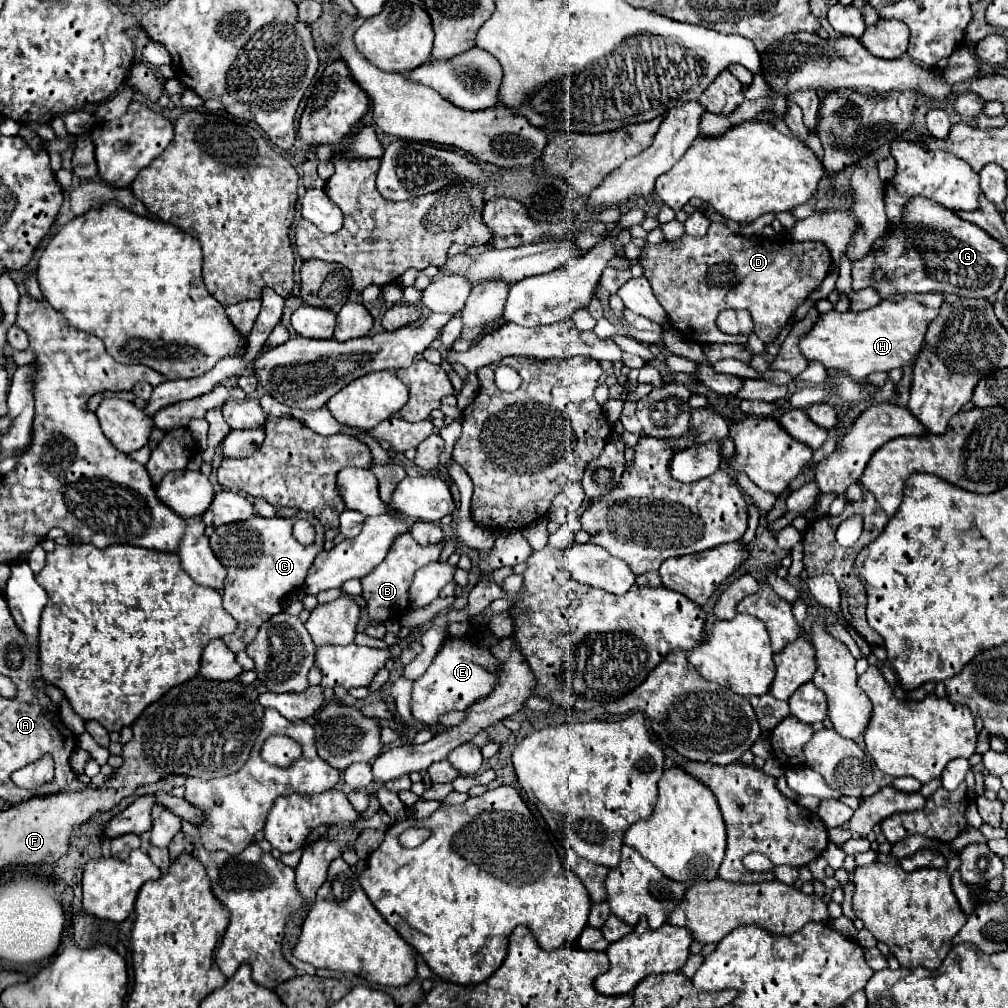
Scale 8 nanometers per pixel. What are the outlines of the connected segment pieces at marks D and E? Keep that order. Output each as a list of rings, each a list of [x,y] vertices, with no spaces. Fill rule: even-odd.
[[[712,222],[708,232],[700,238],[684,234],[680,240],[664,240],[660,244],[646,244],[642,250],[638,264],[644,268],[644,276],[648,278],[652,292],[660,306],[666,310],[670,324],[676,328],[678,334],[684,338],[698,342],[698,344],[746,344],[746,334],[724,334],[716,318],[722,310],[748,310],[754,322],[754,334],[764,342],[772,342],[788,318],[802,306],[812,292],[814,292],[831,270],[832,258],[826,246],[820,242],[784,242],[784,244],[770,244],[758,238],[744,238],[734,234],[726,224]]]
[[[476,636],[472,642],[468,638],[448,638],[440,652],[436,654],[430,668],[412,684],[412,702],[410,710],[414,720],[436,728],[440,724],[440,716],[452,710],[464,710],[472,706],[478,698],[488,696],[498,680],[498,666],[500,662],[492,658],[488,648],[478,648]],[[492,664],[492,672],[490,672]]]

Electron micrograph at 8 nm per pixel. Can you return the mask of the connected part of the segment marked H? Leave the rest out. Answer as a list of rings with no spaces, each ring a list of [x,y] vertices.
[[[908,294],[908,300],[904,296],[882,300],[878,306],[862,310],[862,312],[838,312],[830,310],[826,314],[820,314],[814,322],[812,330],[800,338],[800,352],[808,362],[820,362],[826,370],[842,370],[856,382],[864,380],[872,372],[888,372],[892,368],[902,368],[906,364],[912,364],[918,352],[918,346],[924,340],[928,324],[936,318],[944,298],[942,294]]]

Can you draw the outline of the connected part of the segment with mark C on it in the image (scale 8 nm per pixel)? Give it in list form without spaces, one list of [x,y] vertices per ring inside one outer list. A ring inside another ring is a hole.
[[[306,512],[300,514],[316,528],[316,540],[310,546],[302,546],[292,534],[292,526],[298,520],[298,516],[250,518],[244,522],[232,522],[216,528],[214,534],[210,536],[214,556],[228,570],[222,586],[222,598],[226,612],[232,614],[234,620],[238,620],[238,628],[232,634],[226,634],[222,640],[234,654],[242,652],[244,646],[248,646],[248,642],[254,640],[258,628],[270,616],[282,612],[282,600],[288,598],[290,592],[302,588],[316,554],[322,552],[324,544],[322,524],[312,514]]]

